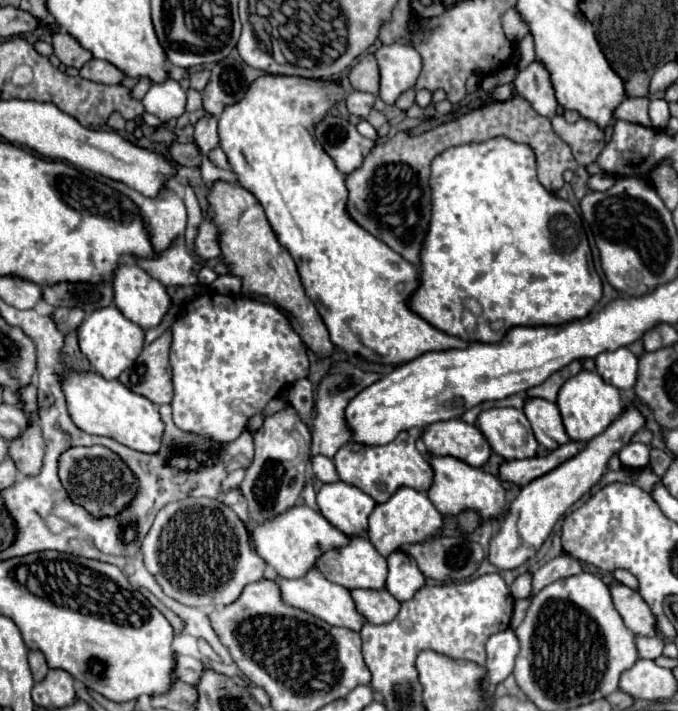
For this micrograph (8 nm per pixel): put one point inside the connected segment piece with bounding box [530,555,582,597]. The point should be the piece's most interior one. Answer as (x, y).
(564, 566)

